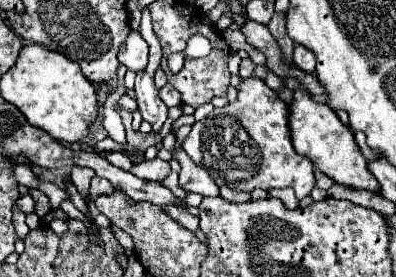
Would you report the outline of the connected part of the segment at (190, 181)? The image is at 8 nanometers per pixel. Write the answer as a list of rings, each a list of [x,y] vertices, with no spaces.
[[[182,126],[176,132],[176,146],[172,150],[172,156],[180,162],[180,188],[188,192],[198,192],[202,196],[218,196],[218,186],[210,178],[210,174],[198,166],[182,148],[182,142],[186,140],[190,132],[190,126]]]

